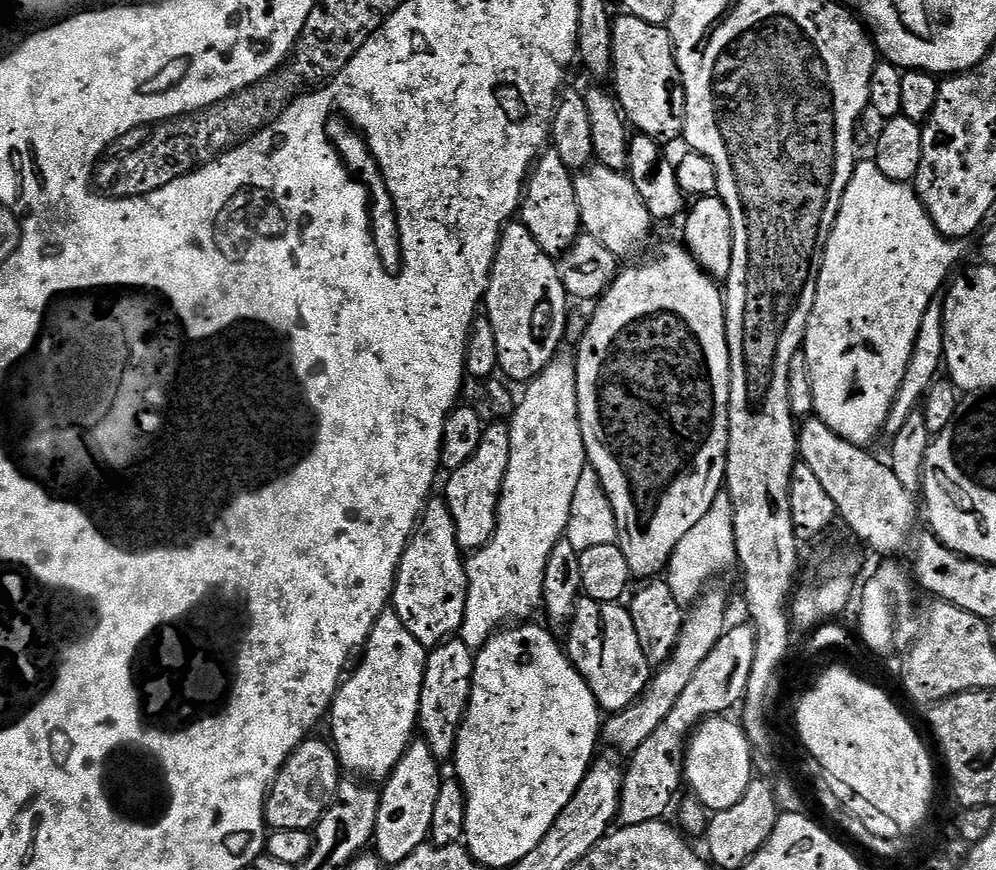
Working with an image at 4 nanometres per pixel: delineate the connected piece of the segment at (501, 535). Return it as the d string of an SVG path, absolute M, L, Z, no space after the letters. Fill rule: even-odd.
M571 351L553 355L542 374L527 381L525 388L528 389L525 390L524 397L521 400L519 397L510 417L510 466L506 470L506 478L500 491L496 533L485 548L471 553L466 560L466 614L462 618L458 636L466 642L466 646L474 650L483 648L485 642L505 626L527 621L531 617L528 615L535 608L537 611L541 607L546 562L557 542L568 539L576 552L581 553L592 546L612 544L619 539L617 520L609 498L601 486L597 472L587 463L581 424L578 422L575 355Z

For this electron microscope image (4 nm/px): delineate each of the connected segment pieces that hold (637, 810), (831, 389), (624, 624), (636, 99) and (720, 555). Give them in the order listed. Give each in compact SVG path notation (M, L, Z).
M751 623L736 624L733 628L731 625L724 631L722 638L718 638L714 650L710 650L710 654L706 654L706 659L698 665L698 670L694 670L694 675L690 677L690 683L686 685L686 690L682 690L682 695L679 696L678 702L674 702L670 714L666 714L666 722L662 722L662 726L658 726L658 730L654 730L654 734L650 734L650 738L646 738L646 742L642 742L642 746L638 746L638 750L634 750L627 757L618 817L621 825L638 826L639 823L664 820L668 816L666 815L668 807L670 807L670 812L681 795L681 793L679 794L680 784L682 788L684 780L682 761L687 753L690 737L699 728L702 721L710 719L711 716L731 713L731 708L735 704L737 707L743 701L744 695L748 693L748 683L750 682L750 674L754 670L755 657L756 629Z
M874 162L857 163L854 174L846 186L846 194L840 203L838 218L834 222L832 233L824 247L824 257L818 274L818 286L814 294L814 310L810 310L810 318L802 345L802 351L806 354L810 366L815 415L822 422L826 422L826 426L830 426L830 430L834 430L834 434L838 434L843 440L849 440L851 444L868 446L879 432L885 431L892 403L902 386L902 378L906 378L906 366L910 362L910 354L914 350L914 342L918 338L918 326L922 326L922 314L926 314L926 306L930 306L930 302L936 296L941 295L946 281L953 275L954 269L957 267L955 264L959 262L960 255L964 252L964 246L963 243L948 239L937 230L930 214L924 209L920 195L916 193L916 189L911 183L903 184L886 178L886 174L882 174L882 170L878 170L878 166Z
M587 598L577 600L576 613L572 615L571 624L567 625L567 632L568 657L605 713L626 710L626 706L633 704L648 689L654 668L646 662L646 654L642 654L638 633L634 631L634 618L623 603L611 604Z
M629 14L621 15L617 15L612 22L610 77L614 95L620 102L620 111L637 133L659 142L672 140L675 136L677 139L684 130L686 98L676 51L667 27L651 25Z
M721 494L714 498L710 510L706 510L704 517L694 525L694 530L678 542L666 569L666 579L670 590L674 590L674 598L678 598L680 604L692 606L709 587L708 580L722 575L727 568L735 569L737 564L732 500Z

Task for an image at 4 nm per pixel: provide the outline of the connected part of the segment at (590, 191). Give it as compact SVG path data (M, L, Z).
M599 162L593 163L575 173L574 194L578 194L583 231L598 238L598 242L602 242L602 246L606 246L606 250L610 250L617 258L636 256L640 248L647 246L652 236L654 219L629 175L610 170Z

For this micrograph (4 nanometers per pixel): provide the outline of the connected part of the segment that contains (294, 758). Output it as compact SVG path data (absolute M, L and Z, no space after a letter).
M316 739L303 740L276 775L268 792L268 801L264 803L264 823L269 829L277 828L280 832L315 829L322 814L326 814L326 810L334 802L342 779L340 759L336 757L335 748L327 739Z

